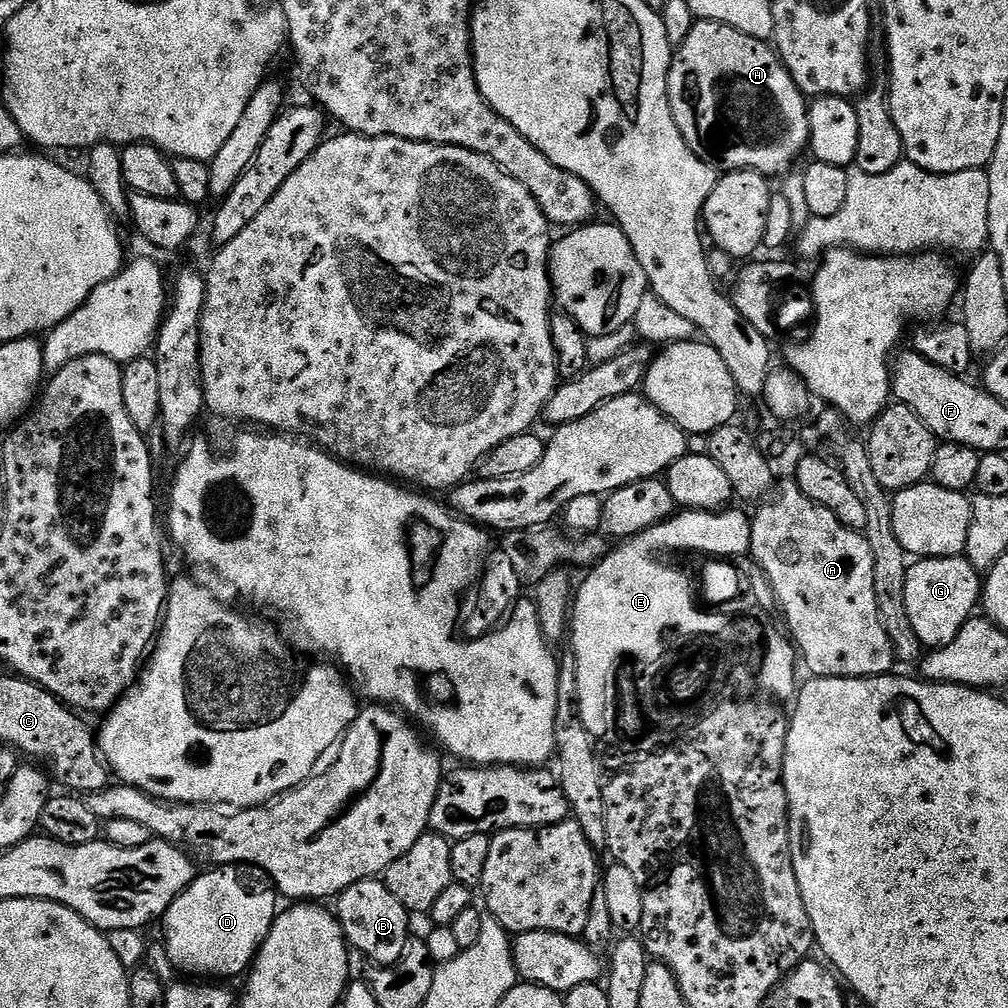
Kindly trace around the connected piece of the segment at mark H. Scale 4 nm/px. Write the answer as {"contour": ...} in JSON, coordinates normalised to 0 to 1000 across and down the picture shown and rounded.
{"contour":[[[691,20],[689,26],[681,34],[681,42],[677,42],[670,49],[667,68],[663,70],[663,104],[667,110],[669,121],[677,133],[677,137],[700,162],[705,163],[711,169],[718,171],[754,171],[763,177],[777,176],[782,162],[793,153],[794,150],[803,146],[804,121],[802,120],[803,100],[800,98],[794,86],[788,81],[788,77],[782,72],[774,60],[773,55],[765,43],[748,38],[744,34],[736,34],[736,30],[728,30],[728,26],[708,22],[707,20]]]}

